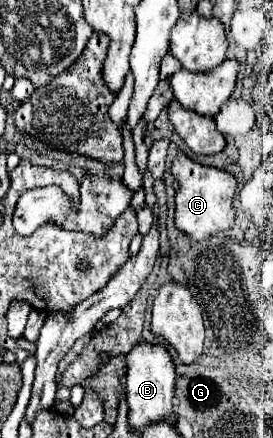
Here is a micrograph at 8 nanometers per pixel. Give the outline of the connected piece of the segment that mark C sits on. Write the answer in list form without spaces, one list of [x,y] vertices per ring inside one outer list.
[[[178,153],[172,161],[172,175],[178,181],[176,197],[174,197],[174,203],[176,203],[176,221],[174,223],[178,229],[182,229],[186,235],[194,237],[194,241],[200,241],[218,231],[226,231],[232,227],[232,223],[234,223],[232,199],[236,193],[236,179],[230,173],[226,173],[222,169],[198,165],[184,153]]]

